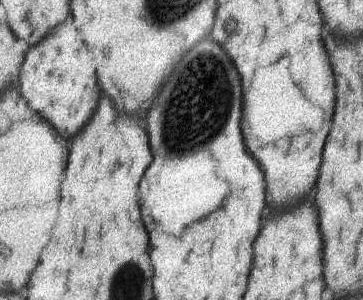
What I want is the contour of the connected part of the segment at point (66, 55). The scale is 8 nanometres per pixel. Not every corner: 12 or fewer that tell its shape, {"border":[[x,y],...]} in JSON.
{"border":[[72,16],[26,48],[18,82],[66,138],[100,100]]}

